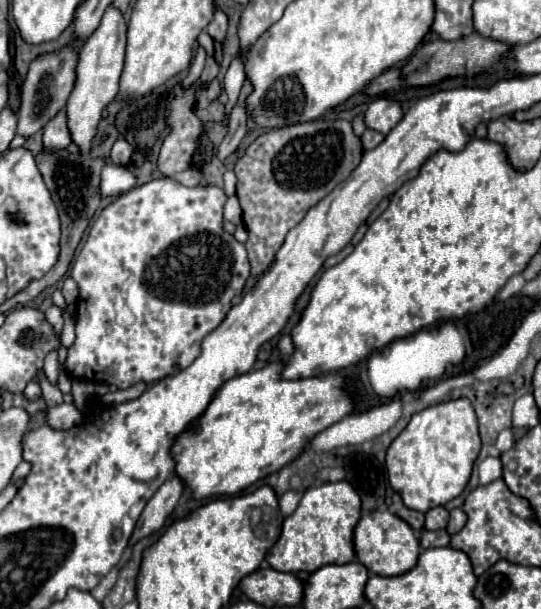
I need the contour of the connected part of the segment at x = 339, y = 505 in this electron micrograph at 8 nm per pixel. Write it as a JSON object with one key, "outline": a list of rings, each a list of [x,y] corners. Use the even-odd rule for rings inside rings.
{"outline":[[[324,482],[302,494],[292,516],[282,524],[278,542],[266,554],[266,560],[280,572],[314,572],[326,564],[348,564],[356,558],[352,534],[360,520],[360,496],[350,482]]]}

